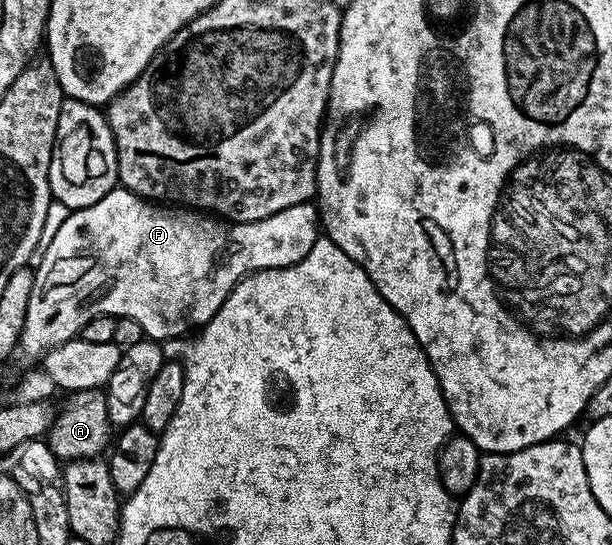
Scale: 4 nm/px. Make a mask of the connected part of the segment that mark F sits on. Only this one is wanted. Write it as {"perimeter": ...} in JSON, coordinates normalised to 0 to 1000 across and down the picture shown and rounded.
{"perimeter":[[[194,339],[163,361],[157,376],[116,387],[105,413],[93,422],[85,450],[72,464],[72,479],[54,495],[52,545],[46,550],[46,582],[39,582],[29,644],[49,659],[67,661],[88,637],[129,620],[137,596],[144,596],[150,582],[165,578],[222,589],[234,617],[253,626],[302,617],[328,602],[355,574],[399,506],[413,497],[475,490],[497,479],[503,457],[516,450],[520,437],[523,396],[511,371],[458,383],[458,391],[444,391],[444,398],[425,406],[377,409],[324,383],[273,383],[257,371],[230,365]]]}

